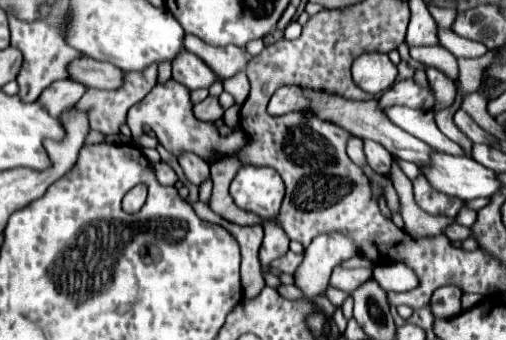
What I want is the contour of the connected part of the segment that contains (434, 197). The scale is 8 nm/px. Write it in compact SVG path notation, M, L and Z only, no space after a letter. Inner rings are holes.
M419 174L413 180L413 192L415 192L415 202L421 210L425 210L427 214L443 214L443 216L457 216L459 210L463 208L463 202L459 198L453 196L445 196L437 190L433 190L433 186L429 184L429 180Z

